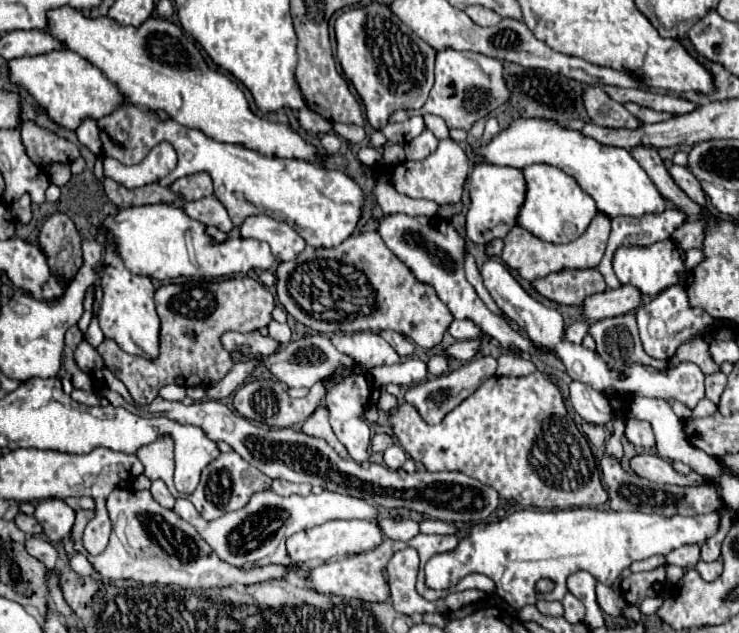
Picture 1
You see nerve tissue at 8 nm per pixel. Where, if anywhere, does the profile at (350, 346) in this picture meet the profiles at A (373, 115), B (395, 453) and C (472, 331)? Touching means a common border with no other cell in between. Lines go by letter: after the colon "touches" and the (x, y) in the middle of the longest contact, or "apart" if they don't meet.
A: apart
B: apart
C: apart

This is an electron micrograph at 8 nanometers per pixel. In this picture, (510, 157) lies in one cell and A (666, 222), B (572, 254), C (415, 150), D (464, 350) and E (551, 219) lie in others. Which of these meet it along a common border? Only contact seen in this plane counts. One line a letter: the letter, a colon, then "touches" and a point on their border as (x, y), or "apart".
A: touches (640, 216)
B: touches (605, 214)
C: apart
D: apart
E: touches (570, 176)

